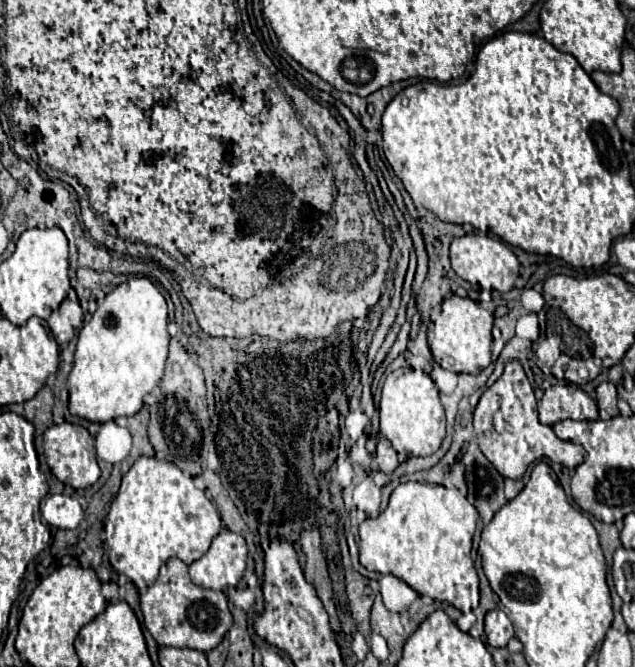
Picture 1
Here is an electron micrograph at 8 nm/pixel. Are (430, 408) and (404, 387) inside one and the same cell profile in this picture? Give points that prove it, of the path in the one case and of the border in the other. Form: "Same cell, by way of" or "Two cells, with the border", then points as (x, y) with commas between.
Same cell, by way of (420, 393)

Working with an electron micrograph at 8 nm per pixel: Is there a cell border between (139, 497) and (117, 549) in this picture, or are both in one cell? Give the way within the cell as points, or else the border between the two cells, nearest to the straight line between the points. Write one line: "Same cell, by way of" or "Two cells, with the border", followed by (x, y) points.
Same cell, by way of (122, 535)

